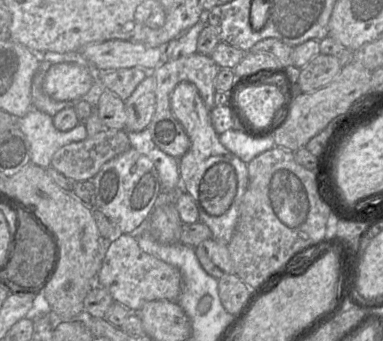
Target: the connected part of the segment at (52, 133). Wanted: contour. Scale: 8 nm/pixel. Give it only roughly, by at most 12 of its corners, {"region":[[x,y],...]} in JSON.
{"region":[[34,108],[17,118],[30,162],[51,165],[61,147],[88,136],[85,124],[59,131]]}

